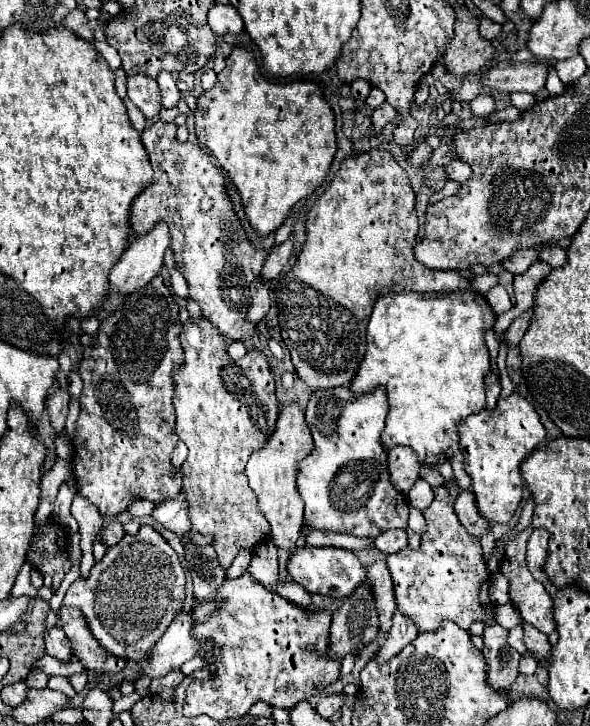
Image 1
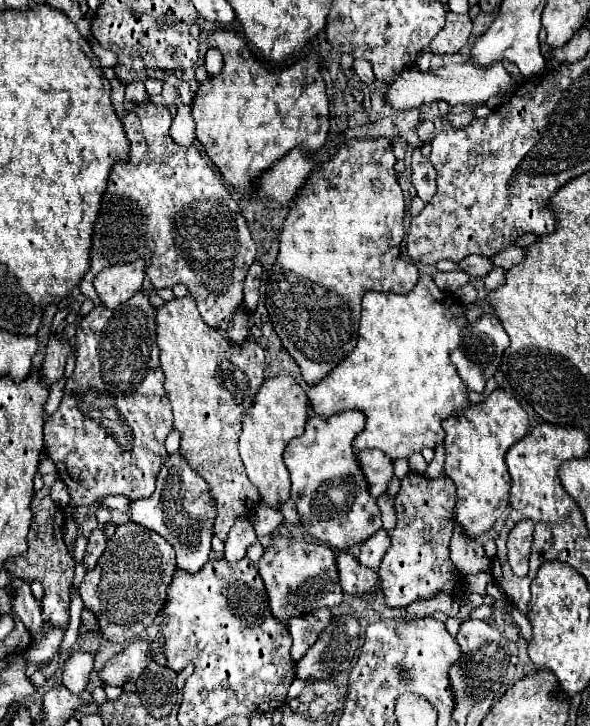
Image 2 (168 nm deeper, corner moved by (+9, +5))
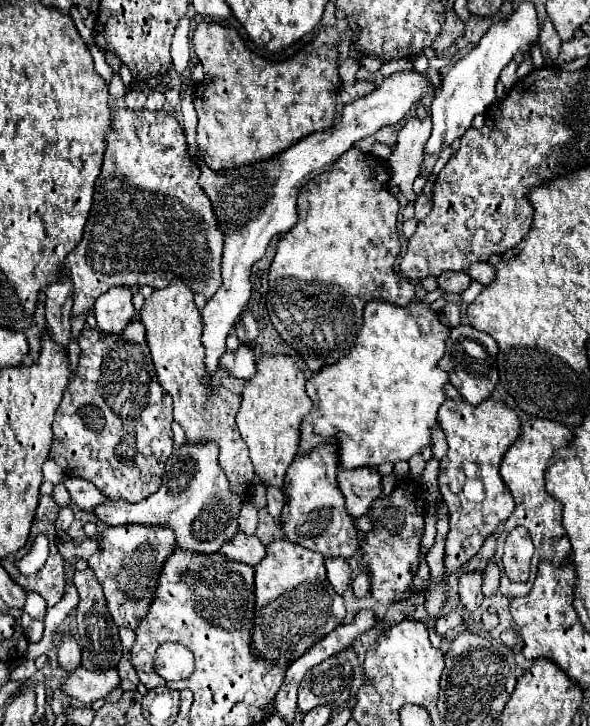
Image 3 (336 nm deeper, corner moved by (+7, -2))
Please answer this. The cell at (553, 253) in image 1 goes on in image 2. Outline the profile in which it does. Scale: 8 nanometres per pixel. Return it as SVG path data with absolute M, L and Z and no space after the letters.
M512 245L512 247L510 247L510 249L506 249L504 253L498 253L496 257L492 257L492 261L494 261L494 265L496 265L496 267L510 269L510 267L514 267L514 265L522 263L522 261L524 261L524 257L526 257L526 249L524 249L524 247L520 247L520 245Z

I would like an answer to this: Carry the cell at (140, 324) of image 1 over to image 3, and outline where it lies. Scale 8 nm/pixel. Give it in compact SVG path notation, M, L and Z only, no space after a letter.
M130 322L122 336L106 336L96 326L84 326L80 338L80 362L74 374L74 382L68 384L64 398L56 410L52 424L54 444L50 460L54 460L66 476L78 476L96 484L106 498L140 502L146 496L158 492L162 484L164 464L174 450L172 440L172 400L156 380L154 364L150 360L146 334L142 324Z

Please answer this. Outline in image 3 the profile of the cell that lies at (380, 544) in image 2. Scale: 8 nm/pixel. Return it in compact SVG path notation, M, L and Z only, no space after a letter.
M362 570L362 574L358 574L354 580L352 580L352 592L356 598L362 598L370 592L370 578L368 578L368 572Z

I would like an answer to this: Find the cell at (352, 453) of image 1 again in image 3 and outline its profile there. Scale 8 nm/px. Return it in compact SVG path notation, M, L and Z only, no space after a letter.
M326 444L310 452L310 456L296 456L288 466L282 488L286 502L280 512L280 526L284 530L284 538L292 544L320 552L322 556L350 558L360 550L360 544L354 520L346 516L346 506L342 504L342 494L338 492L338 452L332 448L334 444Z

